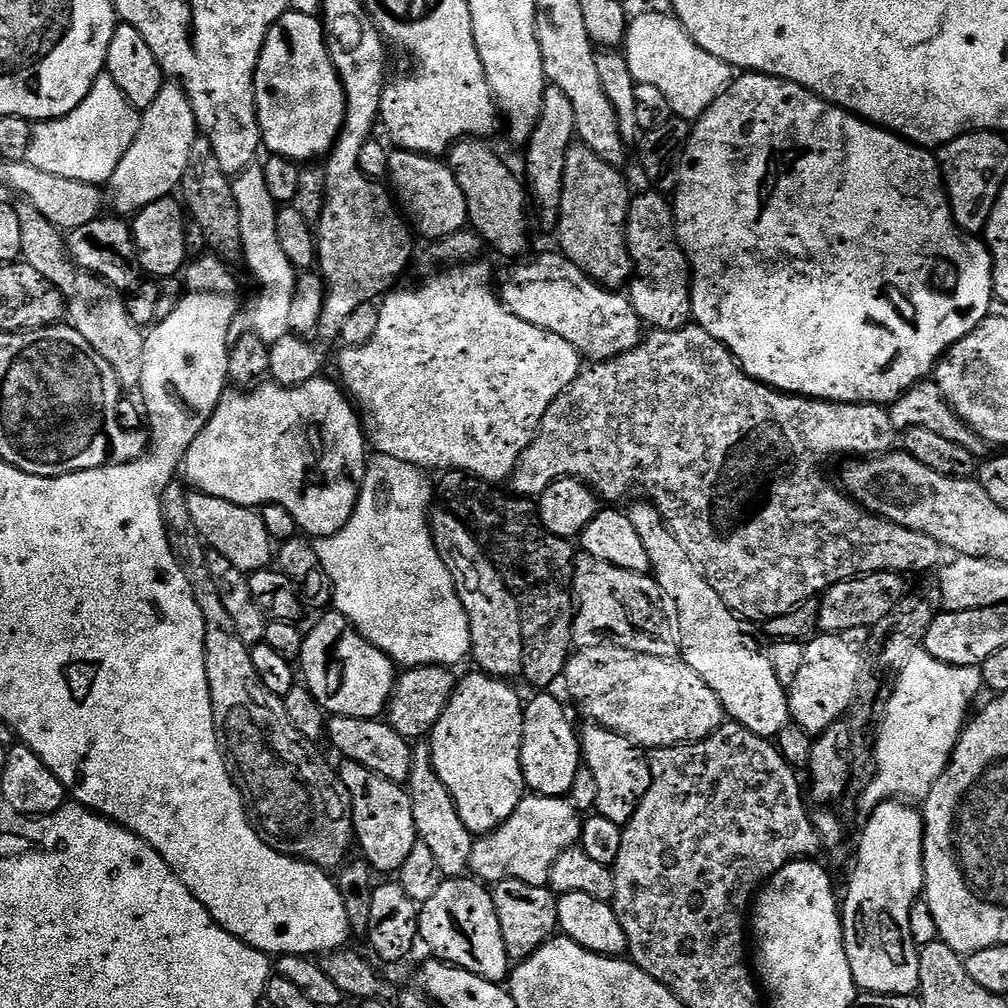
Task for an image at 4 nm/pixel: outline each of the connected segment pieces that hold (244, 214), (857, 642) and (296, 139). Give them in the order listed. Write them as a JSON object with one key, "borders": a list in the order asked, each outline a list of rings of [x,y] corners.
{"borders":[[[[253,166],[241,172],[232,180],[234,202],[238,202],[238,222],[240,223],[240,246],[242,257],[248,263],[254,279],[260,283],[260,297],[252,308],[252,328],[255,339],[271,346],[278,338],[289,335],[290,302],[294,302],[297,269],[293,268],[290,258],[286,258],[278,242],[276,214],[278,205],[270,198],[266,187],[266,174],[263,167]]],[[[855,628],[845,632],[817,634],[809,644],[804,645],[802,670],[794,686],[787,689],[791,723],[815,738],[849,715],[860,674],[866,668],[866,645],[869,640],[869,633],[865,629]]],[[[289,10],[273,26],[262,46],[262,54],[258,58],[254,90],[260,138],[263,147],[271,155],[297,162],[316,162],[327,157],[335,146],[340,131],[344,128],[346,98],[342,82],[332,64],[332,55],[328,52],[325,30],[316,16]]]]}

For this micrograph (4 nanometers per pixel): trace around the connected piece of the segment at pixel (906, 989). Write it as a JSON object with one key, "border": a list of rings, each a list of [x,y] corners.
{"border":[[[890,802],[880,805],[864,833],[856,852],[856,869],[848,884],[848,897],[842,900],[844,949],[850,962],[852,977],[861,993],[874,996],[911,996],[920,987],[918,945],[910,934],[910,910],[921,899],[924,891],[924,817],[911,805]]]}

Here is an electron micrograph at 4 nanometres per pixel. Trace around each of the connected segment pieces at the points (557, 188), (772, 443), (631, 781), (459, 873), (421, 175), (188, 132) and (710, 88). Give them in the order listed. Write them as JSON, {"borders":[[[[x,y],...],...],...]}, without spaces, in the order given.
{"borders":[[[[548,84],[544,90],[544,105],[536,133],[532,136],[530,147],[527,149],[529,152],[524,156],[525,173],[523,172],[527,191],[534,204],[540,207],[540,220],[544,224],[555,225],[559,221],[566,174],[566,154],[571,150],[576,139],[574,105],[570,103],[570,98],[566,98],[566,94],[562,94],[562,90],[558,90],[558,86]]],[[[689,326],[687,328],[679,328],[673,332],[657,332],[655,330],[649,331],[647,335],[641,339],[641,342],[637,348],[630,350],[626,354],[616,356],[612,360],[602,360],[593,363],[591,366],[585,367],[581,371],[580,375],[576,377],[573,384],[568,387],[561,394],[557,400],[548,407],[546,414],[542,418],[540,423],[540,429],[536,431],[536,437],[532,440],[532,444],[529,448],[521,455],[519,462],[517,462],[516,468],[513,470],[510,477],[510,485],[512,484],[511,491],[520,498],[539,498],[545,490],[547,490],[555,480],[569,479],[569,480],[580,480],[583,484],[588,485],[593,492],[596,493],[597,497],[604,502],[616,502],[612,500],[620,500],[623,496],[628,496],[632,492],[632,484],[637,484],[642,491],[645,492],[647,499],[651,501],[657,511],[660,512],[661,518],[664,519],[664,523],[668,525],[668,529],[674,534],[674,538],[678,542],[678,546],[682,546],[682,550],[686,550],[686,554],[690,558],[690,562],[695,566],[696,571],[703,576],[705,582],[707,582],[712,591],[715,592],[716,597],[720,599],[720,603],[725,608],[731,610],[737,617],[743,618],[745,621],[753,622],[752,620],[760,620],[759,622],[767,622],[773,620],[778,614],[786,614],[786,610],[790,610],[794,606],[811,601],[813,598],[819,597],[821,594],[828,591],[829,588],[833,588],[838,582],[843,580],[854,580],[860,576],[860,524],[864,524],[864,521],[872,521],[872,524],[876,524],[881,521],[879,516],[872,515],[871,512],[865,512],[863,510],[857,511],[854,514],[850,509],[835,508],[834,505],[829,501],[830,498],[827,495],[828,488],[824,484],[812,484],[816,480],[816,475],[820,472],[820,463],[823,460],[828,460],[831,456],[848,456],[853,452],[853,457],[856,458],[872,458],[877,454],[883,454],[886,452],[893,451],[894,443],[898,440],[898,433],[893,428],[890,418],[888,417],[888,408],[879,404],[835,404],[829,400],[809,400],[806,396],[789,396],[786,392],[778,392],[775,388],[770,388],[766,384],[759,384],[757,380],[751,380],[744,372],[740,369],[736,359],[728,352],[726,346],[722,346],[722,342],[718,342],[714,338],[710,338],[710,334],[706,334],[706,330],[702,330],[699,326]]],[[[588,726],[588,729],[582,732],[580,747],[583,763],[594,774],[595,811],[610,818],[610,822],[621,826],[627,824],[628,819],[638,810],[640,799],[644,797],[652,781],[652,770],[645,753],[626,738],[595,726]]],[[[420,742],[415,745],[406,791],[414,810],[414,826],[419,843],[427,846],[434,854],[441,877],[463,877],[469,871],[468,863],[472,857],[474,837],[470,830],[466,830],[462,818],[458,818],[454,798],[434,770],[432,753],[427,743]]],[[[396,150],[388,158],[388,176],[403,215],[410,221],[411,227],[417,233],[420,231],[426,239],[442,241],[468,224],[466,198],[447,163],[430,156],[419,156],[417,152]]],[[[176,82],[165,83],[158,98],[150,107],[143,109],[139,121],[136,140],[128,147],[126,154],[122,154],[122,162],[118,162],[110,181],[110,204],[124,218],[131,217],[154,202],[169,199],[179,189],[186,162],[190,158],[190,146],[194,146],[198,139],[194,110],[188,95]]],[[[665,12],[633,15],[622,45],[622,55],[637,84],[662,90],[662,94],[666,94],[666,102],[670,102],[673,117],[695,122],[731,87],[734,69],[731,64],[722,62],[722,58],[714,58],[714,54],[702,50],[675,15]]]]}

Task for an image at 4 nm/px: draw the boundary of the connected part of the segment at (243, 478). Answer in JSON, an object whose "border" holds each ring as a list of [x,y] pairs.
{"border":[[[317,378],[297,388],[283,388],[275,382],[265,382],[260,387],[251,390],[225,391],[224,396],[220,399],[218,406],[214,410],[214,414],[206,422],[202,434],[198,434],[198,438],[194,438],[194,442],[190,442],[188,453],[185,454],[182,465],[182,476],[185,476],[183,479],[189,485],[192,483],[191,487],[197,492],[205,492],[214,498],[222,498],[226,502],[237,504],[243,508],[259,509],[266,504],[282,506],[286,510],[290,510],[290,518],[294,518],[297,529],[305,537],[323,538],[338,534],[346,526],[346,522],[350,522],[350,518],[354,514],[370,452],[366,447],[366,437],[361,417],[358,415],[353,401],[345,395],[337,383],[333,382],[331,384],[330,381],[324,379]]]}

